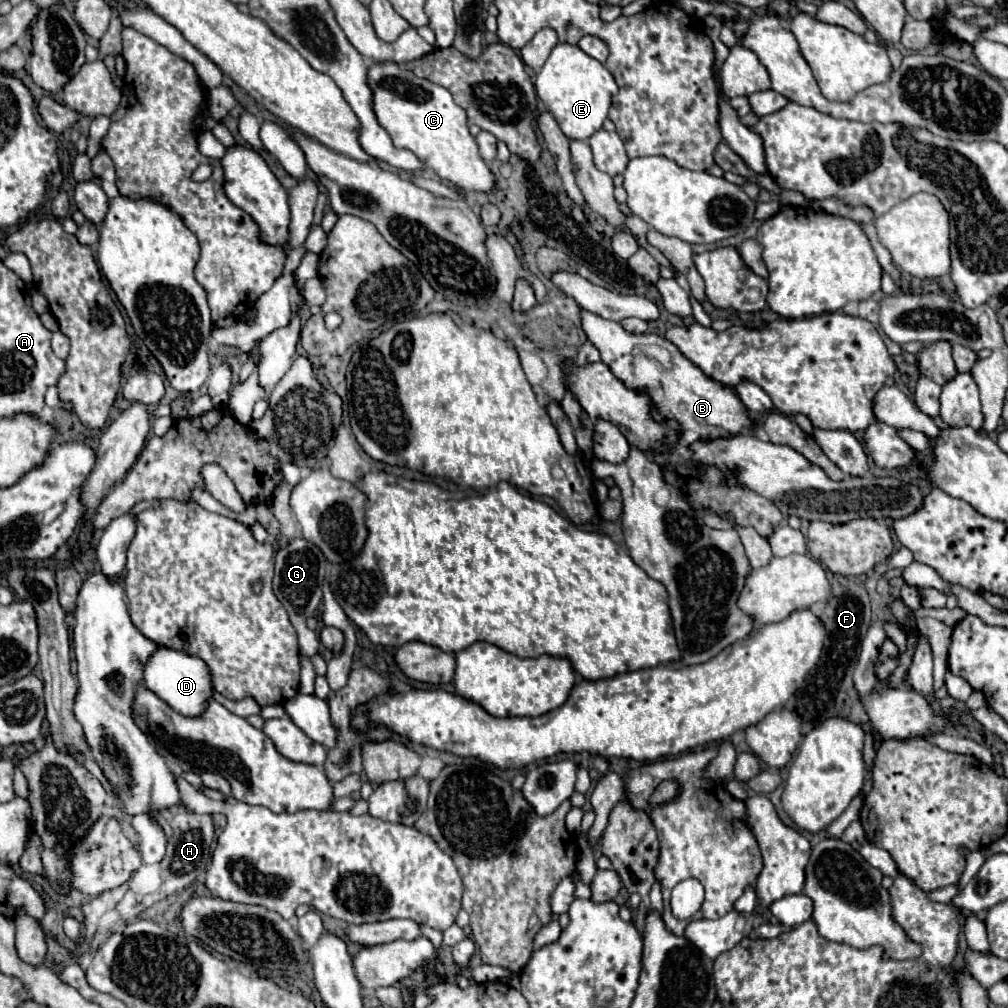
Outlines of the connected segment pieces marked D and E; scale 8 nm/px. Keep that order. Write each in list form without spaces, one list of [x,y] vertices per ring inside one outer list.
[[[164,646],[158,648],[160,652],[156,652],[156,656],[152,656],[152,660],[148,660],[148,664],[144,666],[146,686],[164,702],[168,702],[176,712],[184,716],[198,716],[200,712],[204,712],[206,702],[212,696],[212,680],[208,666],[200,658],[190,656],[186,652],[178,652]]]
[[[572,44],[554,46],[548,60],[536,74],[534,86],[540,100],[556,118],[560,130],[570,140],[588,140],[596,130],[600,130],[608,118],[612,96],[618,92],[618,86],[606,66]]]

